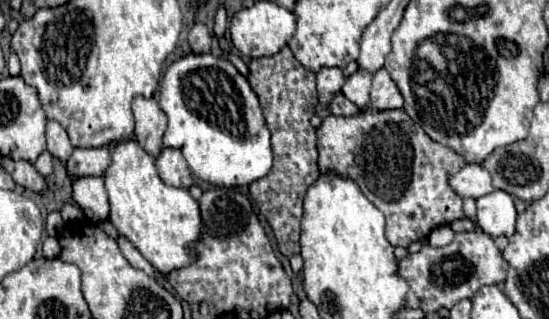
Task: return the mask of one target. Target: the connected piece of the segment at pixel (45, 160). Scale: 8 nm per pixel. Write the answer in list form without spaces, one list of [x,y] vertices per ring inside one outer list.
[[[44,150],[44,152],[38,156],[34,168],[36,168],[42,176],[48,176],[48,174],[52,172],[52,154],[50,154],[48,150]]]

